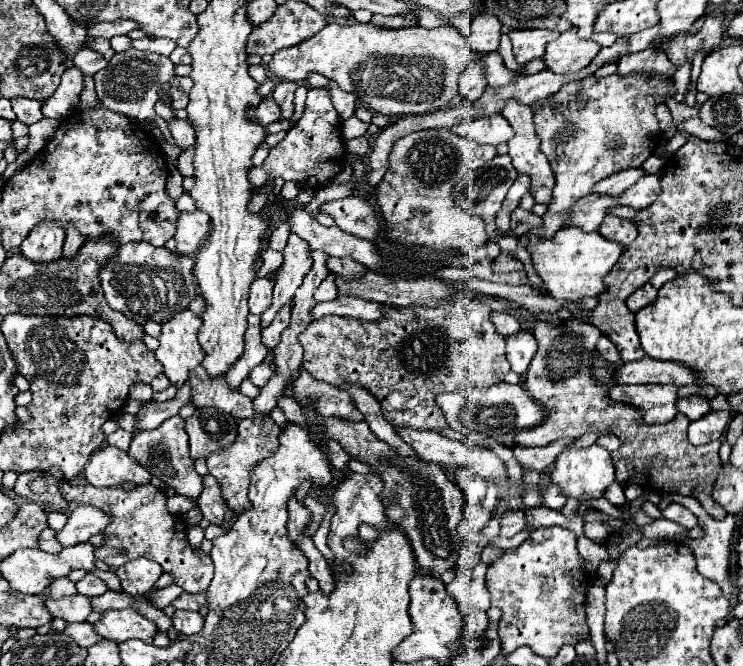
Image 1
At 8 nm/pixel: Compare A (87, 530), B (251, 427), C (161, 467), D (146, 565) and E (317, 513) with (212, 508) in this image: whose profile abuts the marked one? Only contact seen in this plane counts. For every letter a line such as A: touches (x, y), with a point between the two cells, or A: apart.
A: apart
B: touches (220, 493)
C: touches (202, 488)
D: apart
E: apart

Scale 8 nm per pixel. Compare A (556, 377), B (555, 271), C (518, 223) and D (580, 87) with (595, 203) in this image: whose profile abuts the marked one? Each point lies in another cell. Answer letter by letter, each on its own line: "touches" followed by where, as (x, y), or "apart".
A: apart
B: touches (580, 228)
C: apart
D: touches (573, 206)

